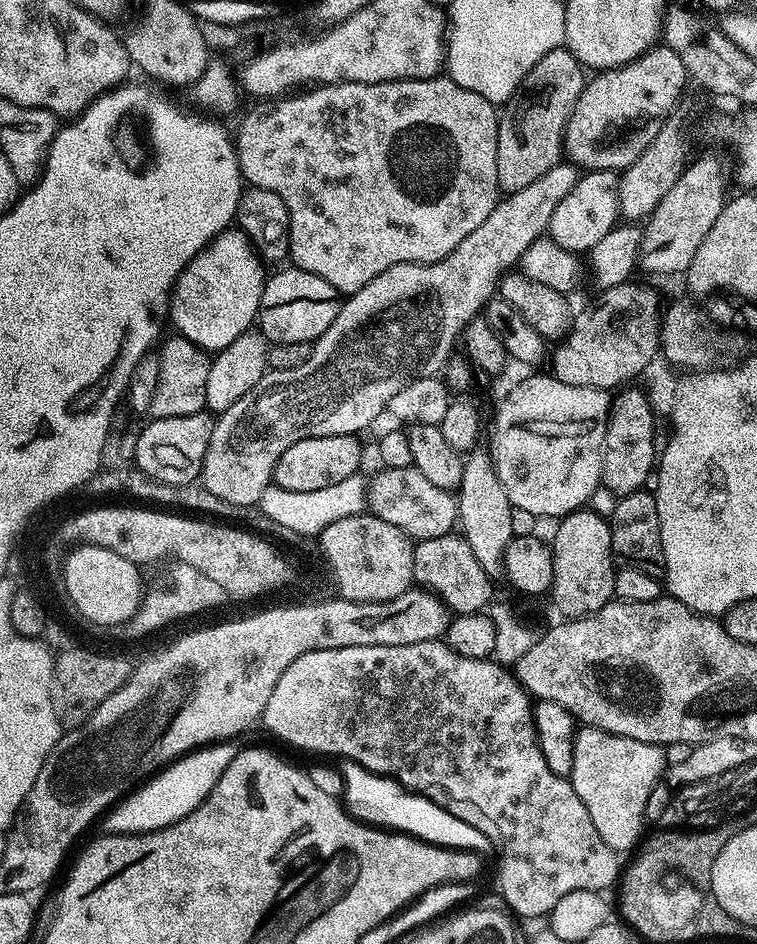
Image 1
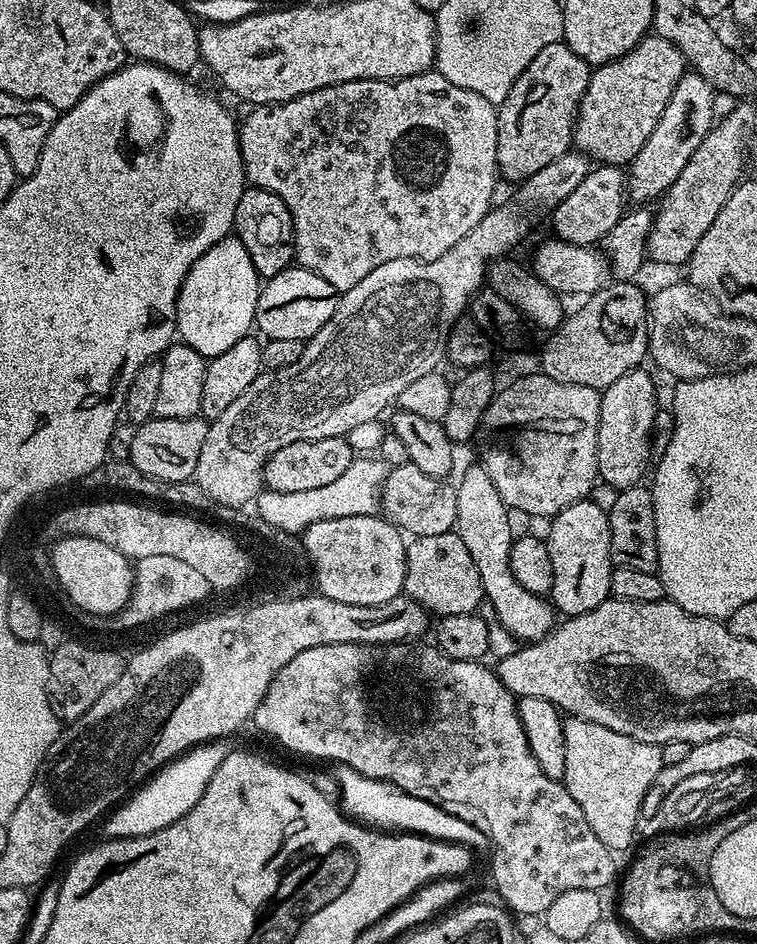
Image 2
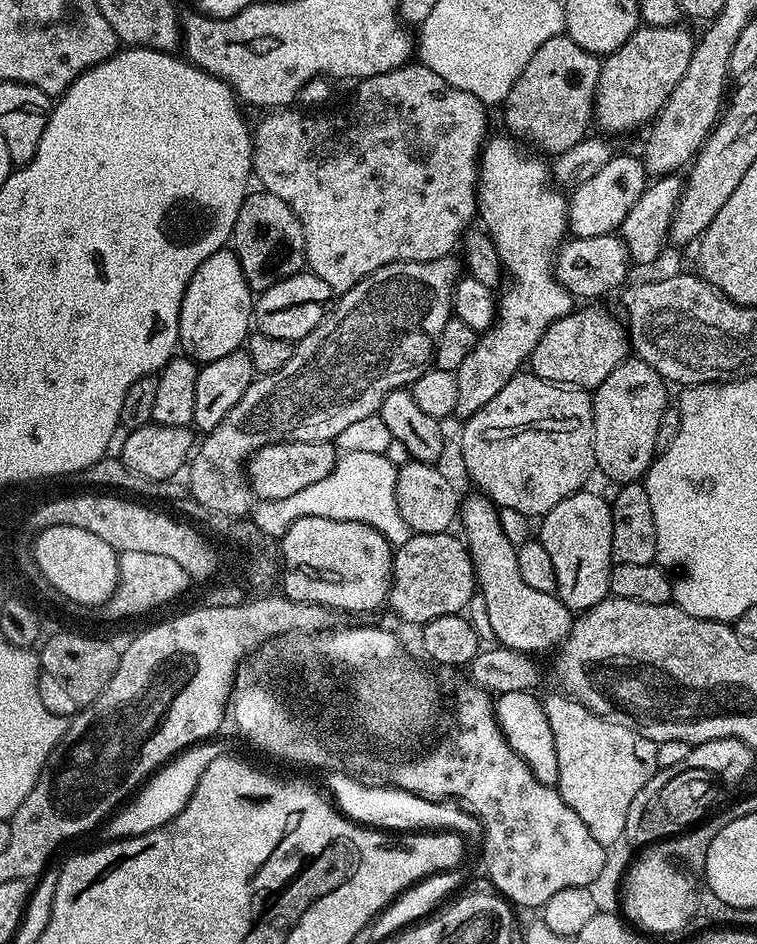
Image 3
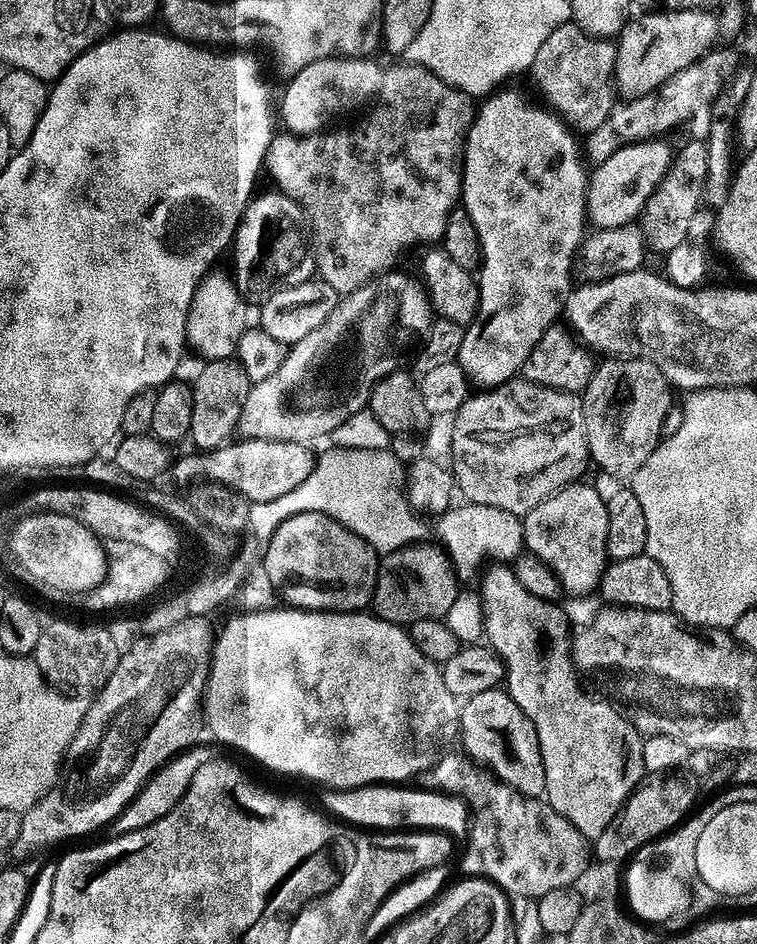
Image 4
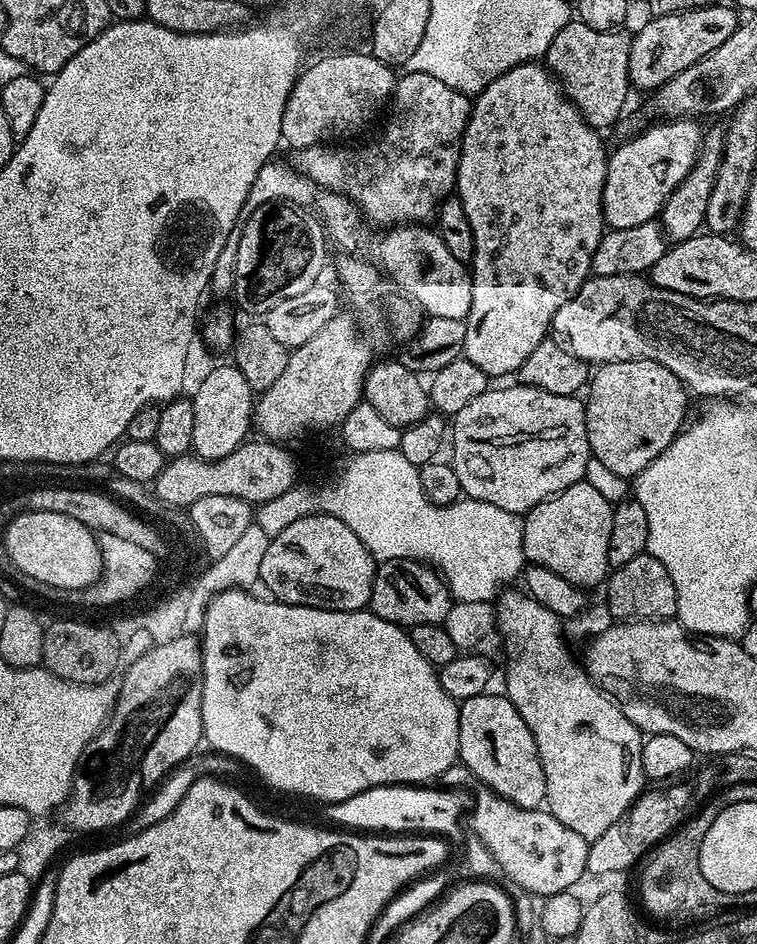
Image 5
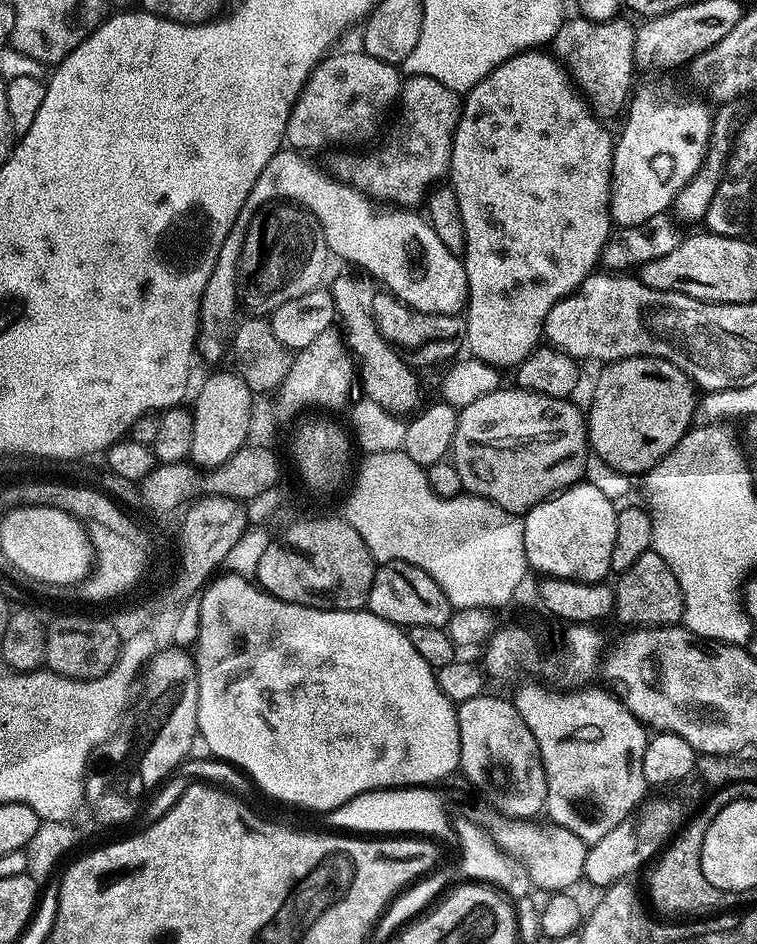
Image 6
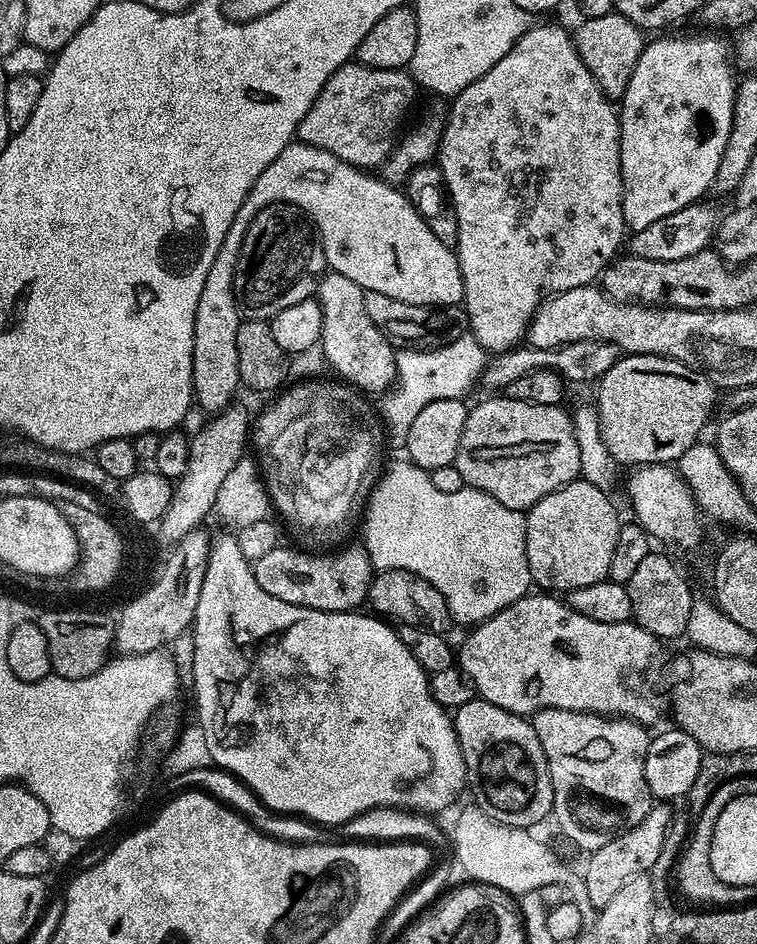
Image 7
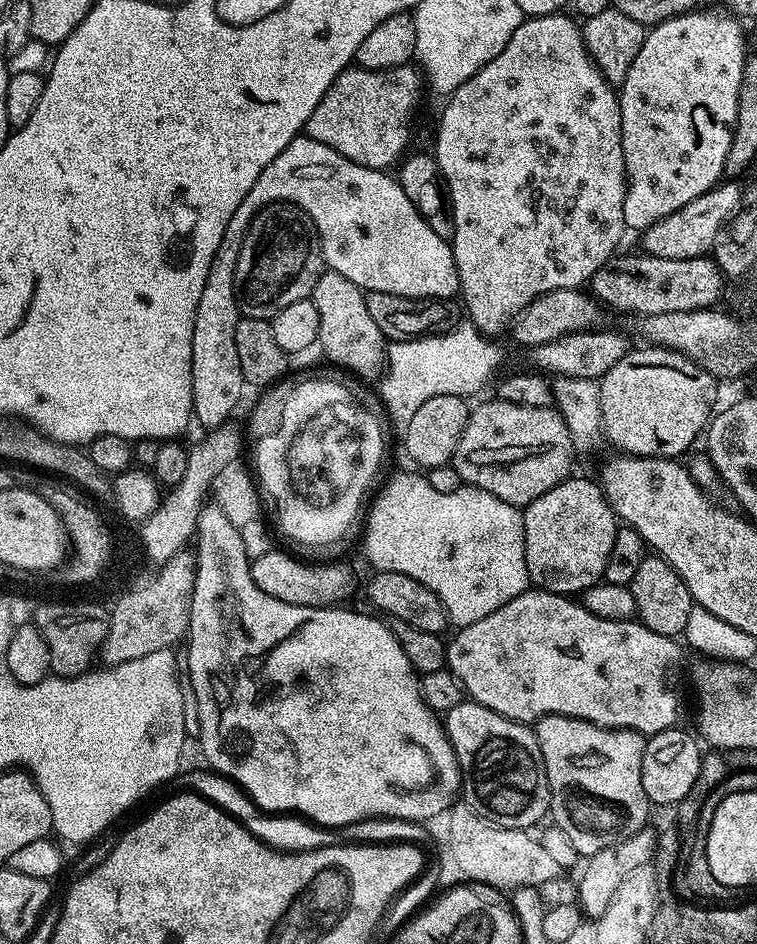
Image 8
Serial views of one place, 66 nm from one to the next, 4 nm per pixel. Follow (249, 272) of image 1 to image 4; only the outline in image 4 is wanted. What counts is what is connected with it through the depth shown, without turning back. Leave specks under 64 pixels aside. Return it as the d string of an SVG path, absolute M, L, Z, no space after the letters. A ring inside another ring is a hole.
M211 272L195 288L190 310L187 312L187 345L205 361L231 359L236 353L241 336L248 327L247 301L228 275Z

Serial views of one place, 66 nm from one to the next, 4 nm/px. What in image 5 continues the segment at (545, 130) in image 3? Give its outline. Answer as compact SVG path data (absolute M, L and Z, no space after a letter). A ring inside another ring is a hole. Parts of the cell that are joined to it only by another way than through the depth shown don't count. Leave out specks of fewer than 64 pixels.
M579 18L569 20L548 46L546 53L546 67L556 77L563 93L577 112L583 116L584 121L590 127L597 130L605 130L620 116L624 103L628 100L630 93L630 81L628 78L628 45L630 43L627 35L623 36L620 30L598 30L594 26L586 26Z

